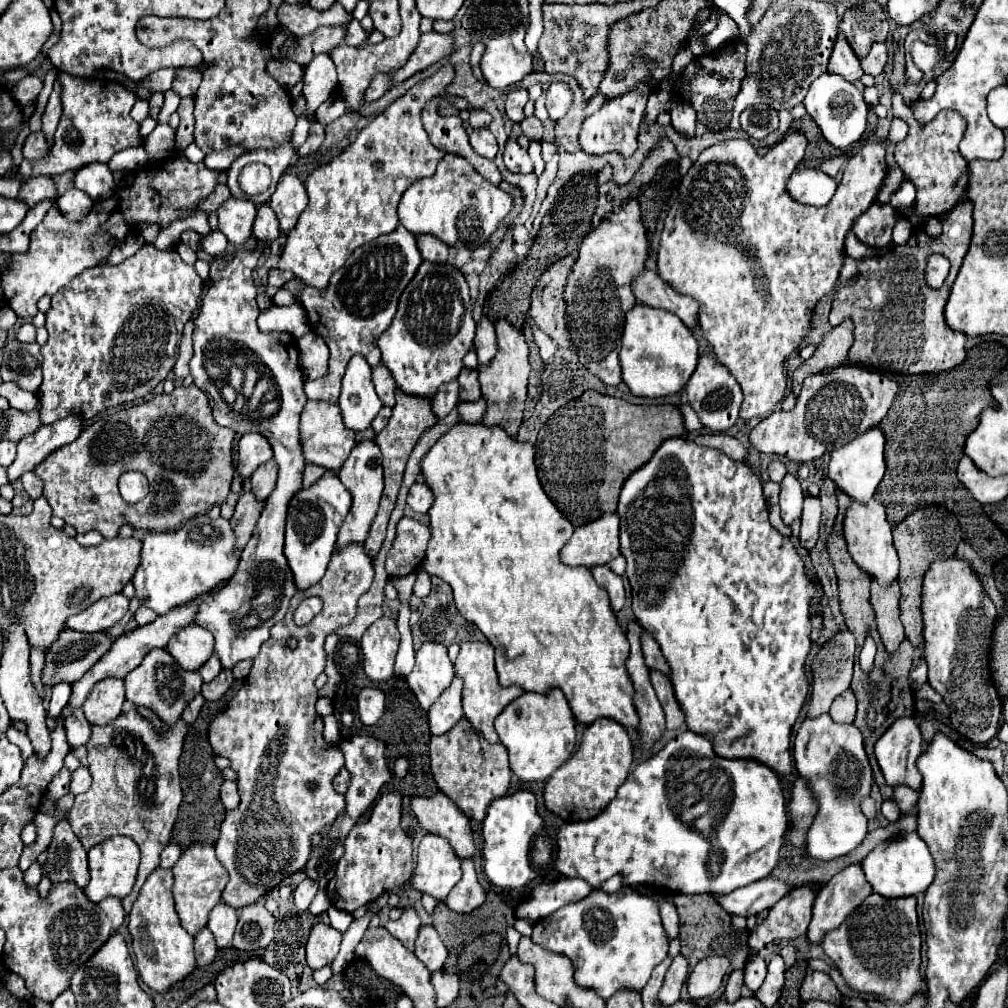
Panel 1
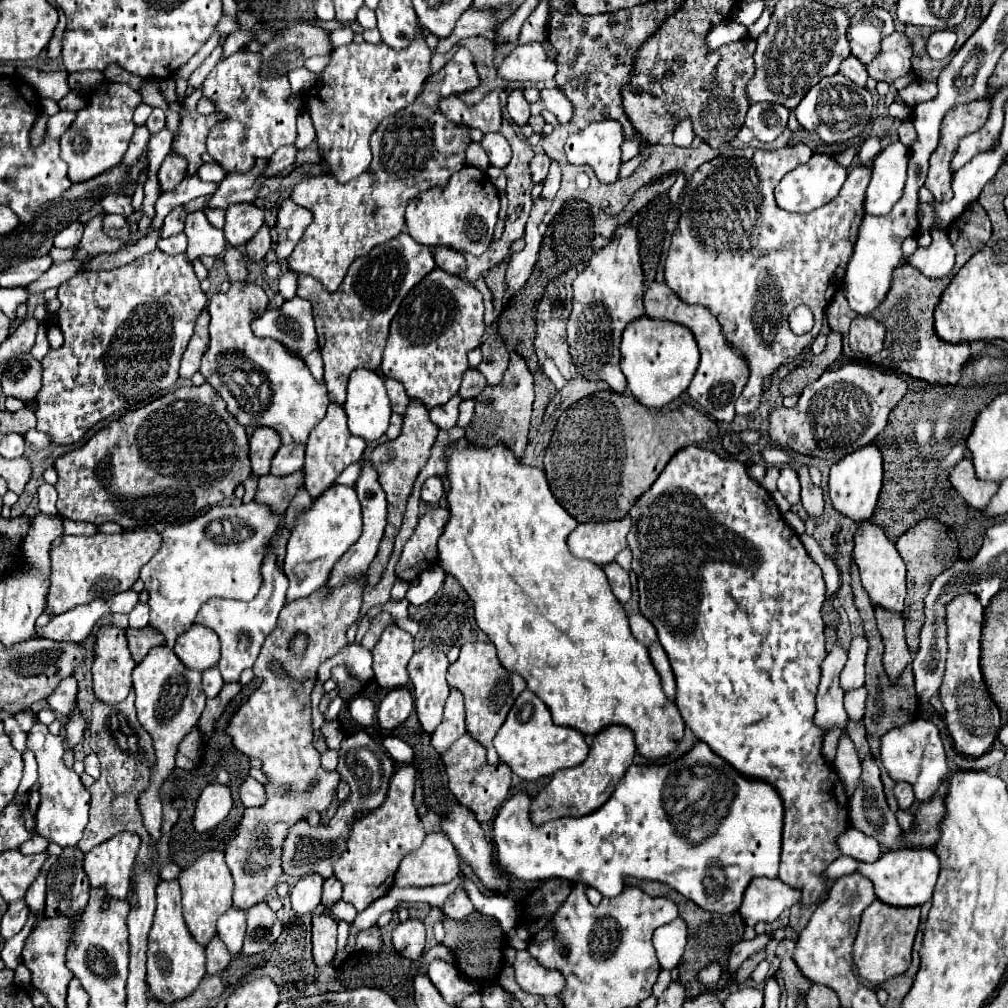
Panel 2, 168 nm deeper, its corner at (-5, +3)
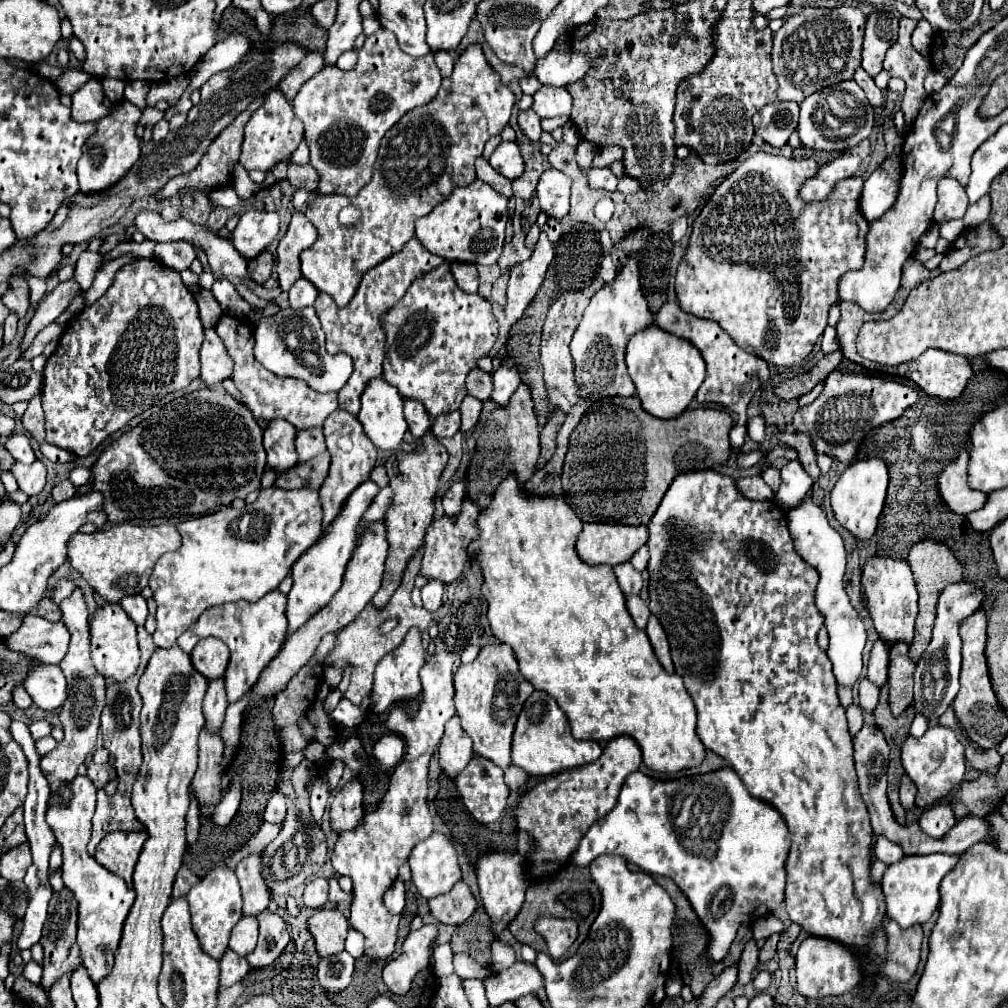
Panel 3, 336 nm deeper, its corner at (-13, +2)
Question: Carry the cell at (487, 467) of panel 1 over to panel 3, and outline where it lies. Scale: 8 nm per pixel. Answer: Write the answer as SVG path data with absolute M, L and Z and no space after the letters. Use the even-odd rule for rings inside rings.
M511 474L509 478L505 478L495 488L489 506L479 512L477 528L479 528L479 536L477 536L477 540L473 540L469 544L469 558L471 558L471 562L477 562L479 564L481 574L483 574L481 592L483 592L485 600L487 600L487 604L489 604L487 618L489 618L489 624L491 624L491 632L503 644L509 644L511 646L511 650L513 650L513 654L515 654L515 658L519 662L521 674L535 686L535 690L543 690L543 692L547 692L549 696L553 696L557 700L559 708L565 712L565 716L569 720L571 734L577 740L589 740L591 738L595 742L607 742L613 736L627 734L627 736L635 738L637 744L639 744L639 748L643 750L643 762L651 770L657 770L657 772L679 772L683 768L693 768L693 766L701 764L701 760L705 756L705 746L703 746L703 742L699 740L699 736L695 732L697 710L695 710L695 704L693 704L687 688L683 686L681 676L669 676L663 670L663 666L659 666L659 660L653 654L653 648L651 648L651 642L649 642L647 634L635 626L635 622L631 620L631 616L627 612L625 596L619 590L617 578L613 574L613 568L611 566L605 566L605 564L591 566L591 564L585 564L579 558L579 554L575 550L575 540L577 540L577 536L579 536L581 528L583 528L583 522L571 510L571 506L567 506L567 502L561 496L555 496L555 494L547 494L547 496L537 496L537 494L529 494L529 492L525 494L525 490L517 482L515 474Z

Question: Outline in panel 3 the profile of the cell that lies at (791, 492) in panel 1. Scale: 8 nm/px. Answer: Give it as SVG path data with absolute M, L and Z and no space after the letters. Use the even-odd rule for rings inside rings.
M791 460L781 468L781 488L775 492L775 502L787 508L795 508L805 500L811 486L813 486L813 480L803 470L801 462Z

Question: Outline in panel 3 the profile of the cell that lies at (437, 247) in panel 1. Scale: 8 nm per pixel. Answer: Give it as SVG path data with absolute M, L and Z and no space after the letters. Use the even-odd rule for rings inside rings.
M453 262L451 264L451 272L453 272L453 278L455 282L461 286L461 290L473 294L477 292L477 268L475 264L463 264L463 262Z

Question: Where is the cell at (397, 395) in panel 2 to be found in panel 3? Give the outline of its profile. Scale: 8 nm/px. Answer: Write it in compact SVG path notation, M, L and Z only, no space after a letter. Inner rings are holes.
M403 398L403 406L405 406L405 420L409 424L409 430L415 438L421 438L425 434L425 430L431 426L431 418L427 414L427 410L423 408L423 404L419 404L417 400L411 398Z

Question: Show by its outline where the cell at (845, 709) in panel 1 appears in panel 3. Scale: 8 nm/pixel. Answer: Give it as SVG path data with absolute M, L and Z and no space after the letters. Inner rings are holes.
M863 678L859 682L859 706L863 712L873 712L879 700L879 688L873 682L867 682L867 678Z

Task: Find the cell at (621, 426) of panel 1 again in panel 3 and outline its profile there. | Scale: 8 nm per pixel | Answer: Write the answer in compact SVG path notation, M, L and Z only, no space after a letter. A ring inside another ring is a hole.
M611 396L601 398L589 406L581 422L571 434L569 450L563 464L563 498L575 510L583 522L607 522L607 524L647 524L655 506L659 506L667 486L681 472L713 468L729 458L729 430L733 420L727 412L719 410L685 410L681 416L663 420L643 410L637 396Z

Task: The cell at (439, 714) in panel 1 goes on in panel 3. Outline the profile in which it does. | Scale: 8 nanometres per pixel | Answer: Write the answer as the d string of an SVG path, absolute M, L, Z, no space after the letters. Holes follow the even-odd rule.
M455 714L445 724L445 734L439 744L439 764L445 770L449 778L459 774L467 766L473 754L471 738L467 738L467 732L461 728L461 718Z

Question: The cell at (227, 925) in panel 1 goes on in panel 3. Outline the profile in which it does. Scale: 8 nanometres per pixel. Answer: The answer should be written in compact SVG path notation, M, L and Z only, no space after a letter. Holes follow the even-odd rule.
M243 916L231 930L229 948L239 956L247 956L257 946L257 918Z

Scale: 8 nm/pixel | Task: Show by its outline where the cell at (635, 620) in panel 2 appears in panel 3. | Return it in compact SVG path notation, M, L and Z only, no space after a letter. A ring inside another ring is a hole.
M635 596L635 598L627 598L627 608L629 608L629 614L631 614L631 618L635 620L637 628L645 630L647 620L649 620L649 616L651 616L647 604L645 604L639 596Z

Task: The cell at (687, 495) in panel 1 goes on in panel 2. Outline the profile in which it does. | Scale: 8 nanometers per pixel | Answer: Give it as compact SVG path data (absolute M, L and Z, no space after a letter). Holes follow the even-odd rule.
M689 445L681 449L663 469L663 473L657 477L657 481L651 485L649 491L645 491L643 497L631 507L629 513L633 527L629 531L629 549L633 551L633 571L639 577L639 609L641 615L645 615L653 627L657 629L657 639L661 647L665 649L671 669L675 673L677 681L677 707L681 711L681 717L685 725L695 733L695 737L711 747L713 753L723 757L731 767L735 767L743 777L765 781L775 787L779 793L785 817L783 817L783 851L781 851L781 867L779 867L779 879L795 889L801 891L799 903L803 907L821 903L827 897L829 883L823 875L823 871L841 857L839 847L835 845L837 835L847 829L849 817L847 817L847 805L849 797L845 793L843 783L839 781L839 775L835 767L823 757L823 729L819 729L813 721L815 715L815 693L819 685L819 665L827 655L825 649L825 635L823 635L823 619L821 619L821 607L825 601L825 583L823 573L819 565L807 555L803 543L799 541L799 535L783 521L783 515L779 507L775 505L773 497L755 483L741 461L733 457L719 457L707 449L701 449L697 445Z

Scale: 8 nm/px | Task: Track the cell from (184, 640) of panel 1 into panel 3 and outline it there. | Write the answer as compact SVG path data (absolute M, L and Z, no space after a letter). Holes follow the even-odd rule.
M207 636L201 638L193 648L191 662L199 674L203 674L207 680L213 680L225 674L229 662L229 650L219 638Z

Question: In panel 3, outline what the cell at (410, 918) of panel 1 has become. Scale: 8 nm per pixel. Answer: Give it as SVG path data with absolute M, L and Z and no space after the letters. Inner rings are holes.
M423 924L419 930L409 932L409 936L401 946L401 954L383 968L383 982L389 986L393 994L407 994L415 974L429 966L429 946L435 938L437 938L437 924Z

